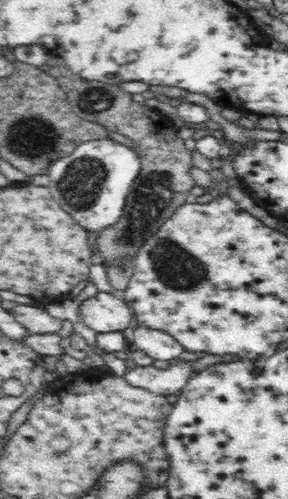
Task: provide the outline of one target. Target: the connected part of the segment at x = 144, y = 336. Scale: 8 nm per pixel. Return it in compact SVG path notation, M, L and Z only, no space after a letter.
M143 326L135 328L135 346L155 360L169 360L169 362L185 352L185 348L177 340L173 340L173 336L169 336L167 332Z

